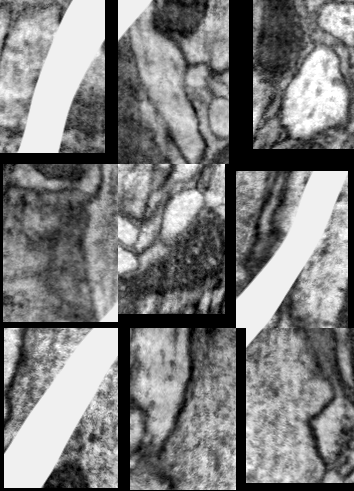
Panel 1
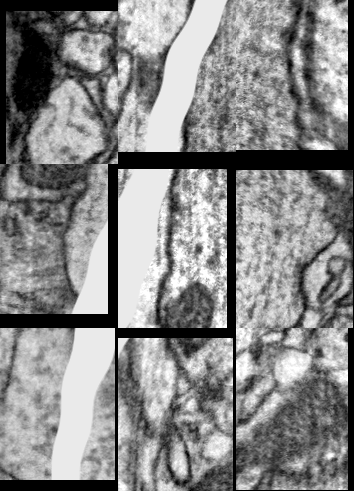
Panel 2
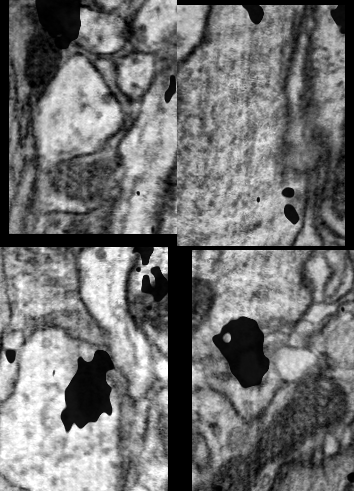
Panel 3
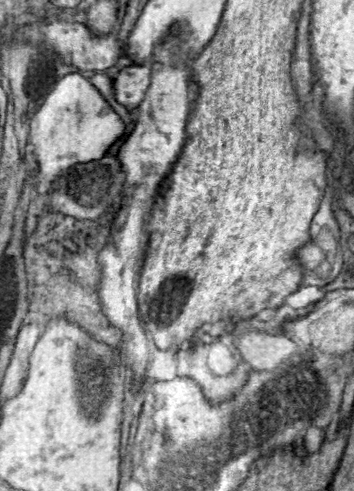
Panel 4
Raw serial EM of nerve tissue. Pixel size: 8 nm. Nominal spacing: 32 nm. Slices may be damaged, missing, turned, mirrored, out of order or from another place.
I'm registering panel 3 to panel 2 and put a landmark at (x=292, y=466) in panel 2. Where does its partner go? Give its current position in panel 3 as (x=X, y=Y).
(x=300, y=463)

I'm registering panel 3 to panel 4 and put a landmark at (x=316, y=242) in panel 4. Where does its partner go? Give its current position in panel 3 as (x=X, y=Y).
(x=325, y=256)

